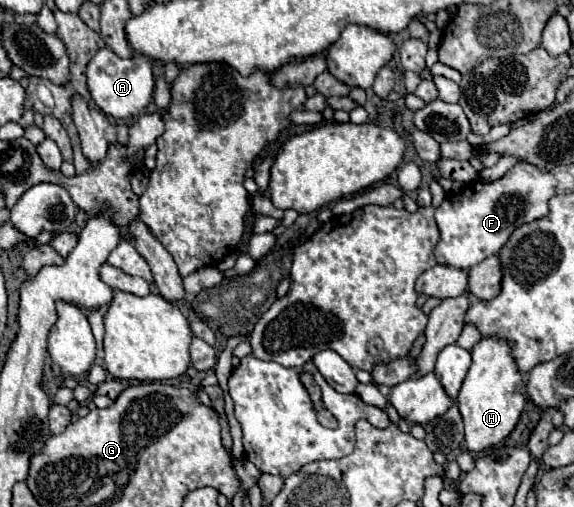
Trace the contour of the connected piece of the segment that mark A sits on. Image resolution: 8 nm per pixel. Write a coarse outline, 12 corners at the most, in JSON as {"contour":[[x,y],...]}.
{"contour":[[99,50],[87,66],[95,104],[131,118],[153,96],[153,60]]}

